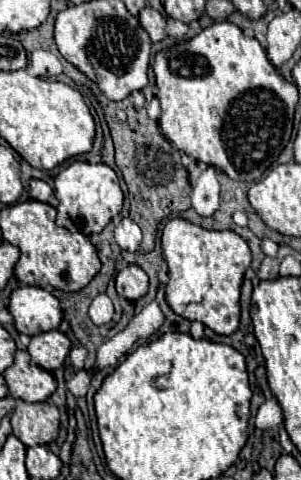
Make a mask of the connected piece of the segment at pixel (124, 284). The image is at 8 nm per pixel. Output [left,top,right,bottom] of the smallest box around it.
[116,264,148,300]

